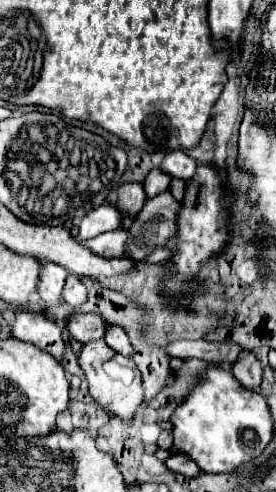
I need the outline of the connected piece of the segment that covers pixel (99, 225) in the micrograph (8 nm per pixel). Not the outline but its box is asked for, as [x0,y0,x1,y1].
[79,205,121,239]

